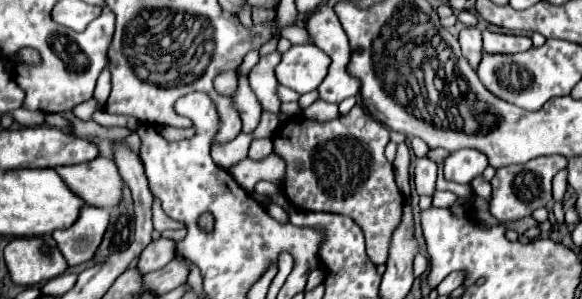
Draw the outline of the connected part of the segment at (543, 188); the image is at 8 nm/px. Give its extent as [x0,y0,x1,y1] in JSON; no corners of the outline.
[490,155,566,221]

